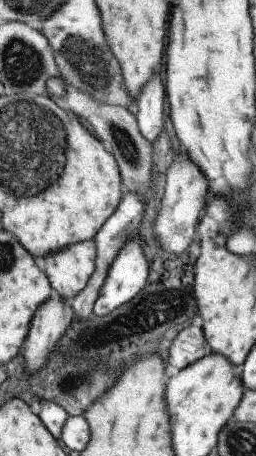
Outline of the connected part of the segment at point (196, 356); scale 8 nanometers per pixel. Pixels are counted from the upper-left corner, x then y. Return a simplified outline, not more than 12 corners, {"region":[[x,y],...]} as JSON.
{"region":[[202,327],[173,339],[168,364],[182,370],[209,353]]}

